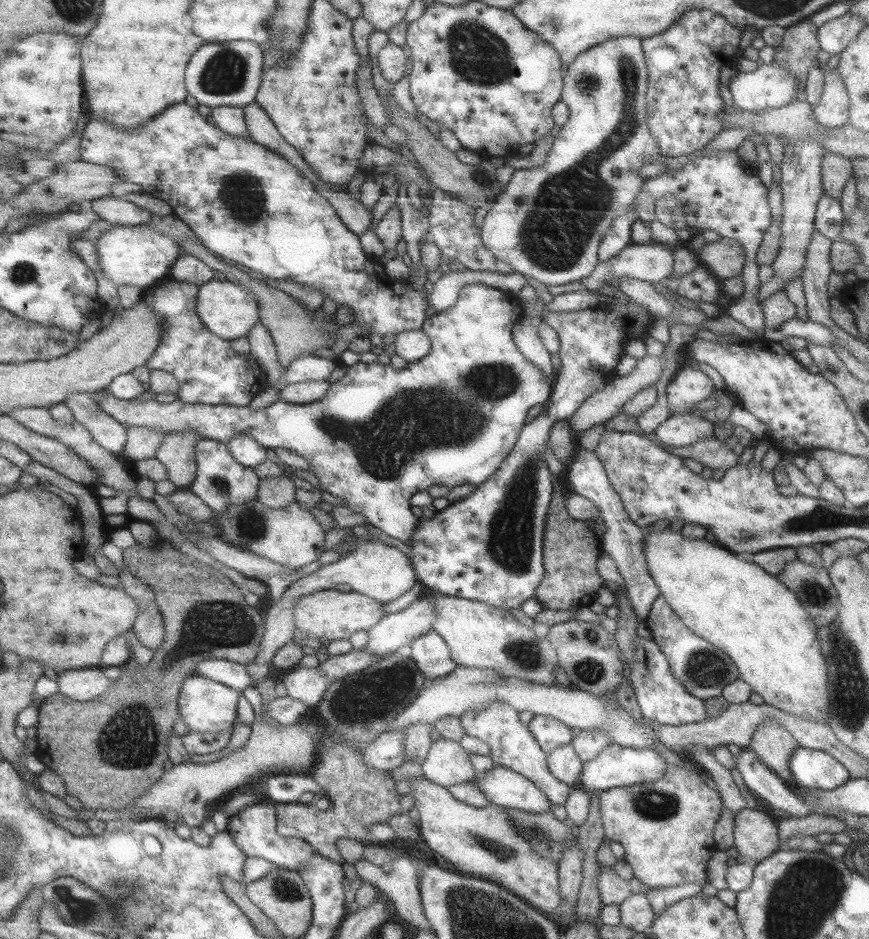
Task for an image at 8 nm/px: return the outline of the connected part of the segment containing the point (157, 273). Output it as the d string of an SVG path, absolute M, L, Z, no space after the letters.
M152 224L141 226L112 226L97 240L101 270L118 286L132 286L142 293L154 288L161 281L170 277L173 264L184 254L182 246L171 236L157 232Z

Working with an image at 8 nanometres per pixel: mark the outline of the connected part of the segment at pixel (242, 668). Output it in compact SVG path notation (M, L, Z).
M213 658L198 664L195 674L212 678L239 692L253 687L254 678L249 666L241 663Z

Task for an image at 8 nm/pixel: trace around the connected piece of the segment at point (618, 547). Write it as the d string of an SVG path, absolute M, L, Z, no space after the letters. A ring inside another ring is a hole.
M580 447L576 450L573 460L566 465L564 480L570 491L590 500L598 509L605 526L602 538L602 549L613 560L619 574L624 580L626 595L629 597L636 619L641 622L646 619L651 603L659 595L659 589L649 574L644 555L644 529L638 527L625 512L619 496L613 491L603 468L602 462L592 450Z

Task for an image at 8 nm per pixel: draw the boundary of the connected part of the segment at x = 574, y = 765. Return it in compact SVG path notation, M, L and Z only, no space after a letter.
M572 742L567 744L567 747L557 749L548 756L551 773L570 786L577 785L582 768L575 747L575 742Z

